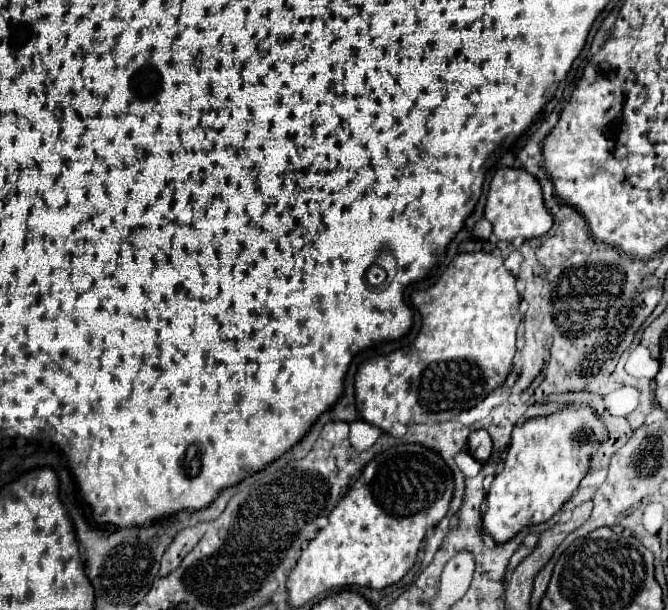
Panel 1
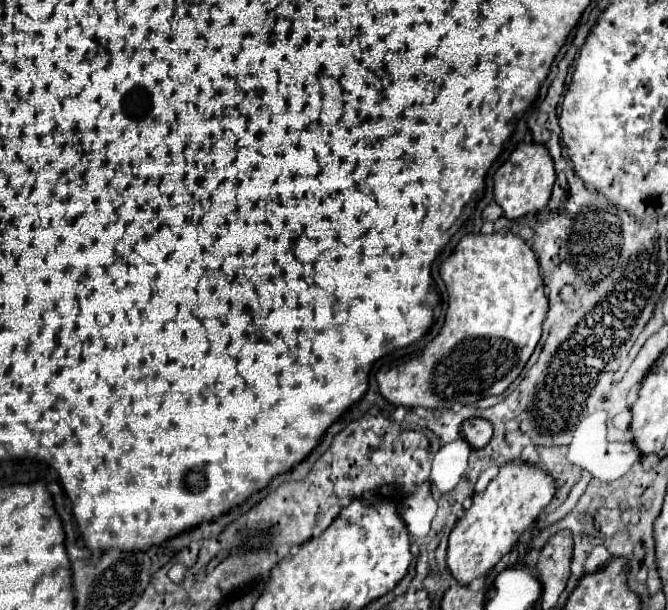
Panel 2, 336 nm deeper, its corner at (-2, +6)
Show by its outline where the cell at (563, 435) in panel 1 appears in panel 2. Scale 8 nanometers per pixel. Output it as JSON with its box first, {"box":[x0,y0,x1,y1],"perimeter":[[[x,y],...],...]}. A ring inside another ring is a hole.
{"box":[447,460,555,586],"perimeter":[[[519,460],[499,468],[499,474],[489,482],[489,486],[483,492],[473,494],[471,508],[451,530],[447,548],[447,570],[451,576],[459,584],[469,586],[475,578],[489,574],[493,566],[513,548],[519,536],[533,526],[539,512],[553,496],[555,482],[541,468],[519,464]]]}

